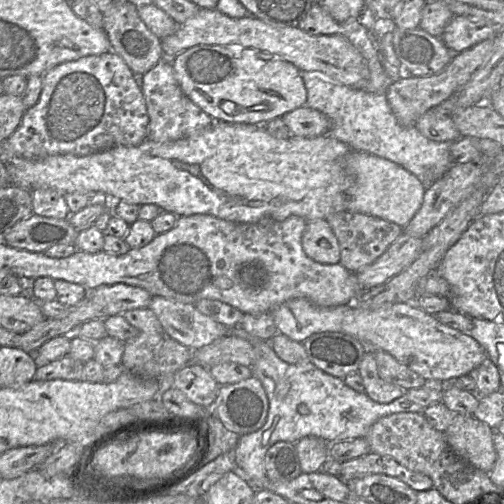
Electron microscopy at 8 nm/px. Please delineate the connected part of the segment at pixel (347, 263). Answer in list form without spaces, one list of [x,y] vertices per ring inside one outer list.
[[[341,211],[330,214],[326,221],[339,242],[340,264],[353,273],[375,262],[403,232],[396,223],[361,213]]]

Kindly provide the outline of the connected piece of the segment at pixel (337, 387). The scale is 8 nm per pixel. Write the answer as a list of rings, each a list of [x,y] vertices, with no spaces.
[[[240,327],[230,329],[230,332],[252,341],[257,352],[257,360],[250,367],[252,375],[262,383],[269,402],[269,410],[265,423],[258,430],[239,437],[235,446],[237,471],[239,471],[256,489],[261,488],[261,480],[265,478],[264,457],[266,451],[276,442],[285,441],[296,443],[298,440],[314,436],[327,443],[366,437],[371,426],[384,416],[399,412],[423,413],[424,407],[410,401],[403,395],[390,403],[373,401],[366,392],[357,392],[347,386],[343,379],[334,377],[317,368],[310,361],[299,364],[289,364],[274,352],[270,341],[251,337]]]

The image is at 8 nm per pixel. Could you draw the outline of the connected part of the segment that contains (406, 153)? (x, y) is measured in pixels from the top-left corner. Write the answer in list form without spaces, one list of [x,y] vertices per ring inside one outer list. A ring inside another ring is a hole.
[[[300,71],[307,91],[306,106],[318,110],[328,116],[332,122],[329,135],[350,147],[350,149],[364,151],[402,166],[415,175],[427,189],[440,179],[454,164],[450,147],[454,141],[437,142],[423,136],[415,126],[403,127],[394,116],[385,94],[372,94],[339,83],[316,71]]]

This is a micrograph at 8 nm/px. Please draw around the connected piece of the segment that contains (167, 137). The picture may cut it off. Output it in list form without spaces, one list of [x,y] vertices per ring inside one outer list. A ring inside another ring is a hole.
[[[163,56],[152,69],[143,74],[142,92],[149,115],[147,139],[154,142],[175,141],[203,131],[215,122],[183,93],[171,61]]]

